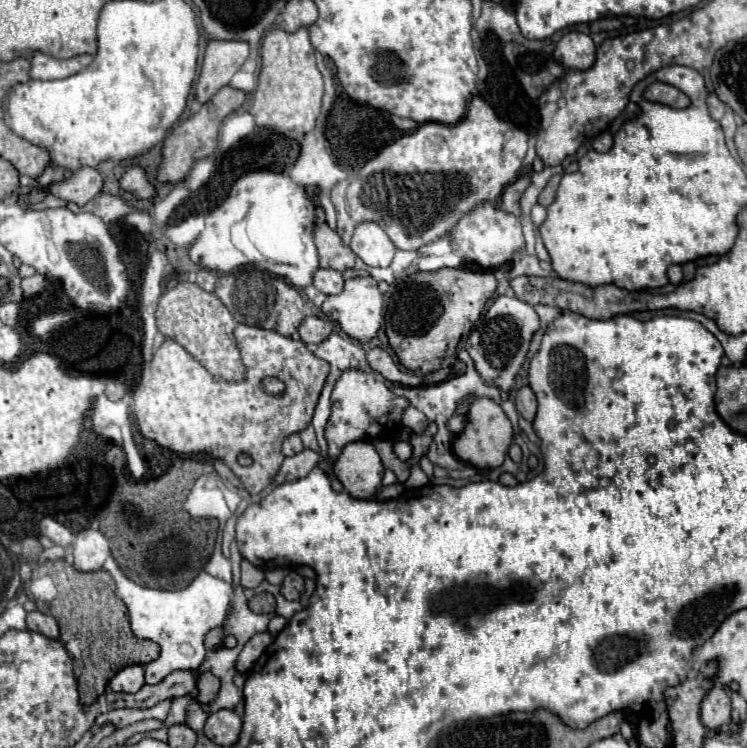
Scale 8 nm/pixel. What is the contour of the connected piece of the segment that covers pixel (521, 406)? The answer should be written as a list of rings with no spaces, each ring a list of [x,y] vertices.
[[[523,386],[519,388],[517,392],[517,398],[515,398],[515,404],[517,404],[517,410],[519,414],[525,418],[525,420],[533,420],[535,418],[535,412],[537,412],[537,400],[535,400],[535,394],[529,386]]]

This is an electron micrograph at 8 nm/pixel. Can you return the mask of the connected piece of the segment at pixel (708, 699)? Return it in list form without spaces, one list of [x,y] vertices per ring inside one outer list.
[[[713,686],[701,702],[701,722],[707,728],[719,728],[731,720],[731,698],[721,686]]]

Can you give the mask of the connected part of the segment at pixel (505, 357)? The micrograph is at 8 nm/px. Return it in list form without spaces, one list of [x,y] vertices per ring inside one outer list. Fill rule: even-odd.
[[[497,296],[495,302],[489,306],[489,310],[483,314],[481,322],[471,330],[465,344],[467,352],[475,360],[475,368],[481,374],[481,378],[509,392],[515,386],[515,374],[519,372],[525,360],[531,336],[537,328],[539,328],[539,316],[535,314],[531,304],[519,298]]]

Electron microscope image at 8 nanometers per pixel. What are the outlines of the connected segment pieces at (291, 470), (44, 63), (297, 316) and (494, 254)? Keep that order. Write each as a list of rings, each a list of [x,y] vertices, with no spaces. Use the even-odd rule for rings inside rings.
[[[305,448],[303,452],[299,452],[299,454],[295,454],[283,462],[281,470],[275,476],[275,482],[283,484],[283,482],[299,480],[299,478],[307,476],[319,462],[321,462],[321,456],[315,450]]]
[[[35,52],[31,58],[31,78],[39,78],[39,80],[67,78],[67,76],[77,74],[79,70],[87,68],[91,64],[91,60],[93,60],[91,54],[73,56],[69,60],[57,60],[43,52]]]
[[[243,264],[233,268],[231,272],[217,272],[215,294],[221,298],[221,302],[227,306],[227,310],[233,314],[233,318],[239,324],[259,326],[265,330],[275,330],[283,336],[291,336],[305,318],[303,314],[305,302],[295,286],[287,284],[277,274],[273,274],[275,276],[271,274],[273,272],[265,270],[259,264]]]
[[[481,204],[471,214],[463,216],[459,224],[451,232],[453,248],[463,260],[477,262],[483,268],[497,268],[513,258],[513,254],[525,246],[521,224],[515,216],[503,212],[493,204]]]

